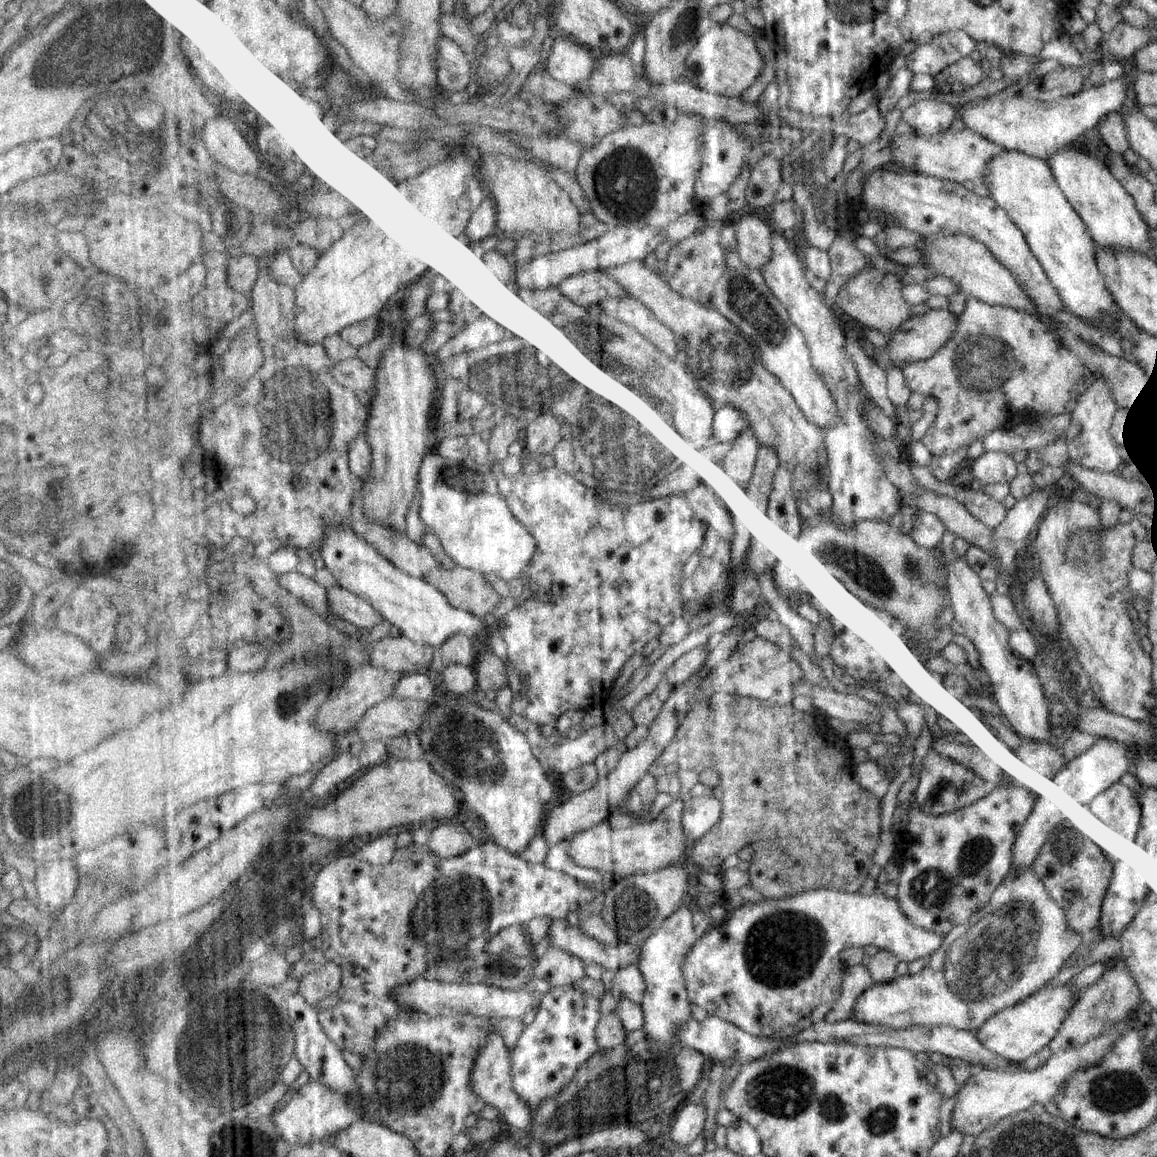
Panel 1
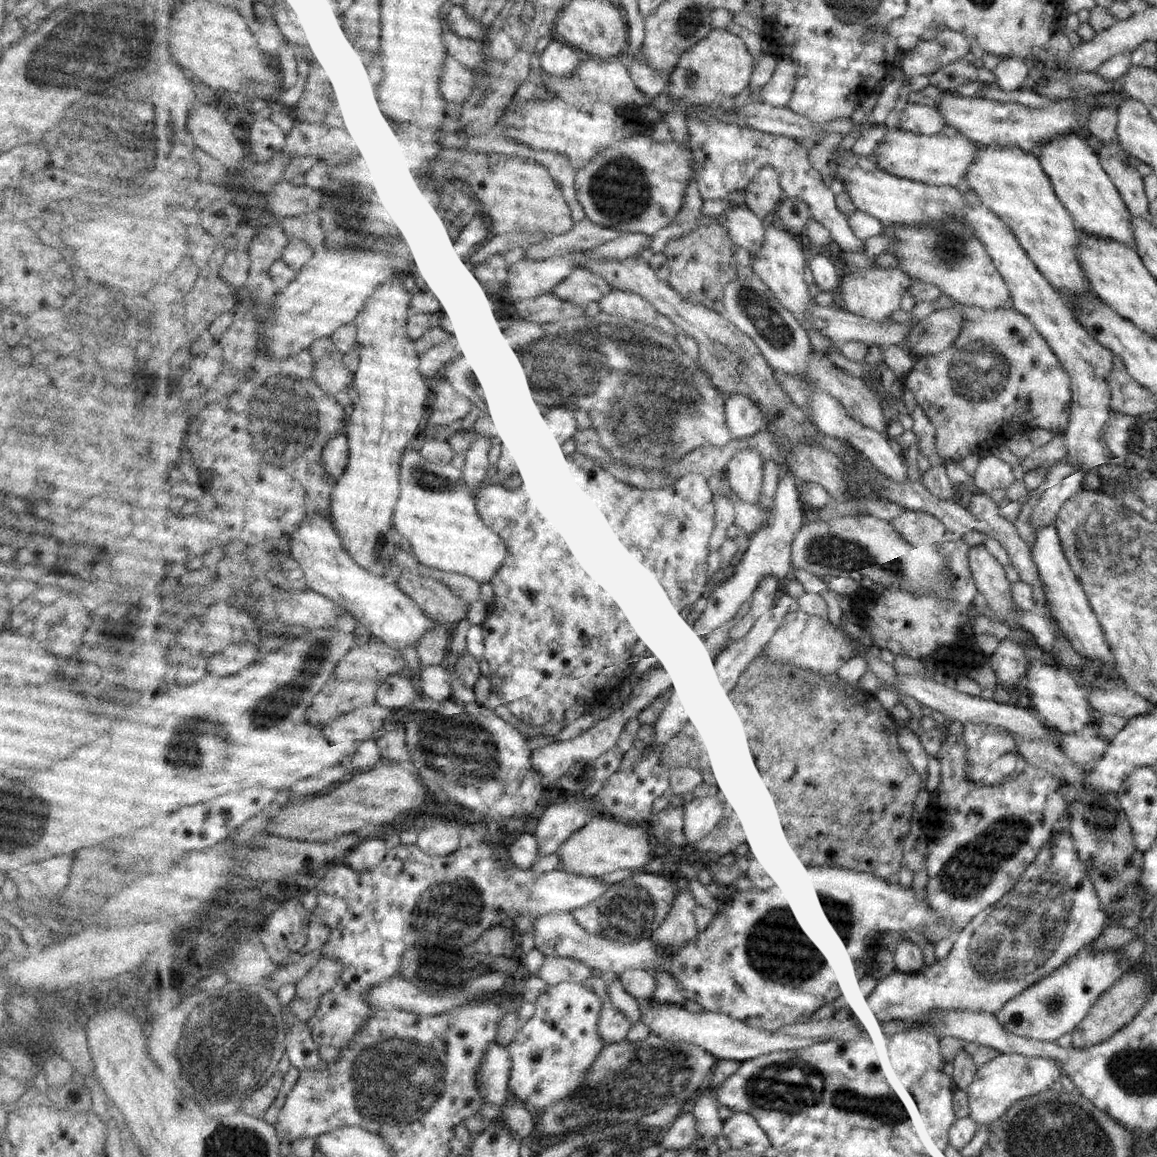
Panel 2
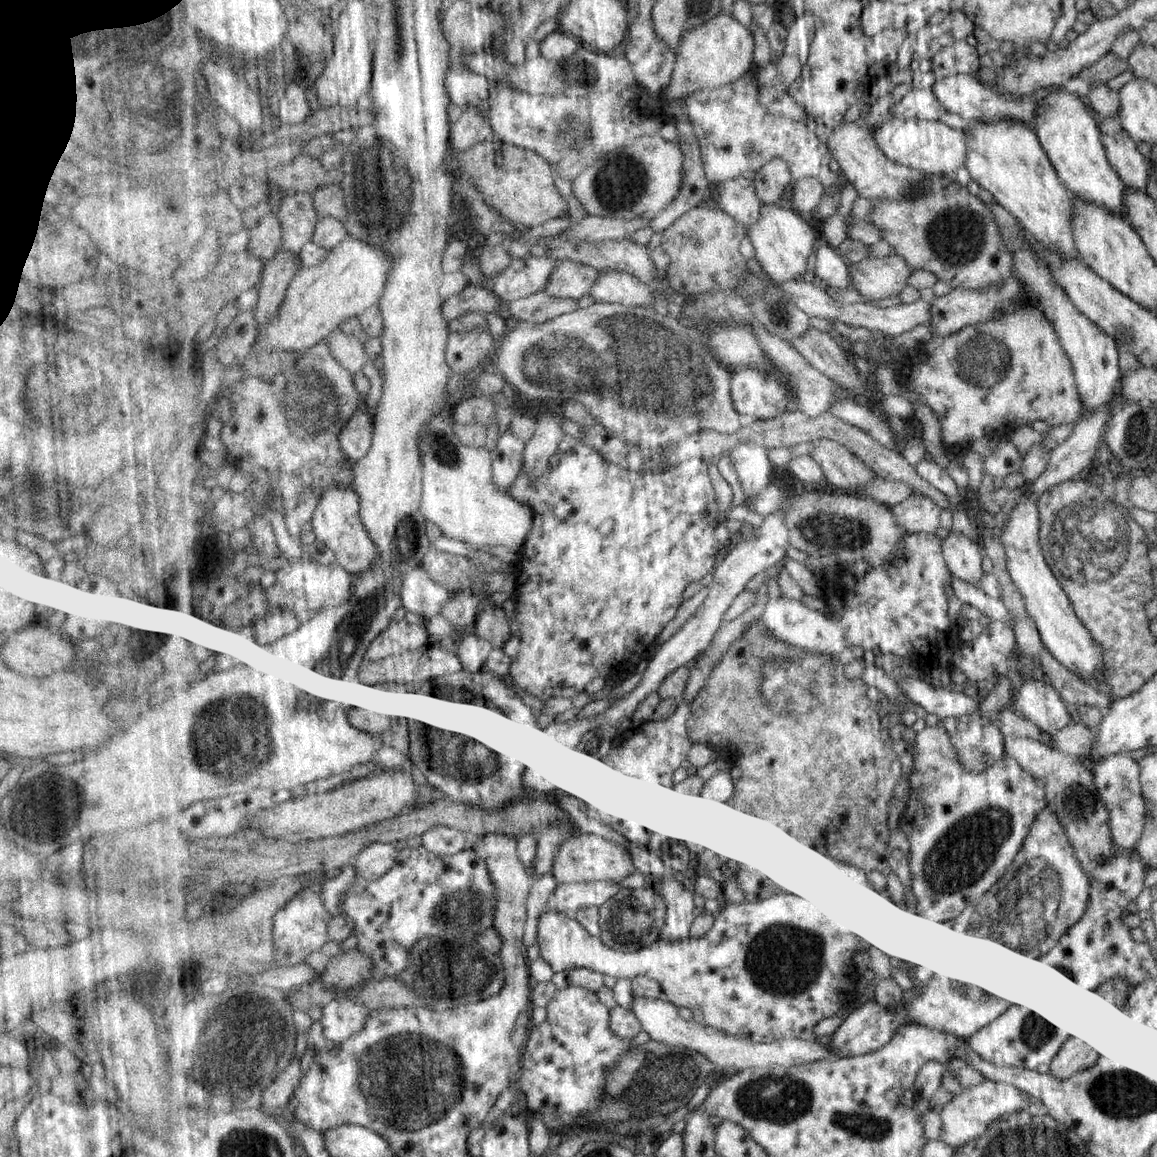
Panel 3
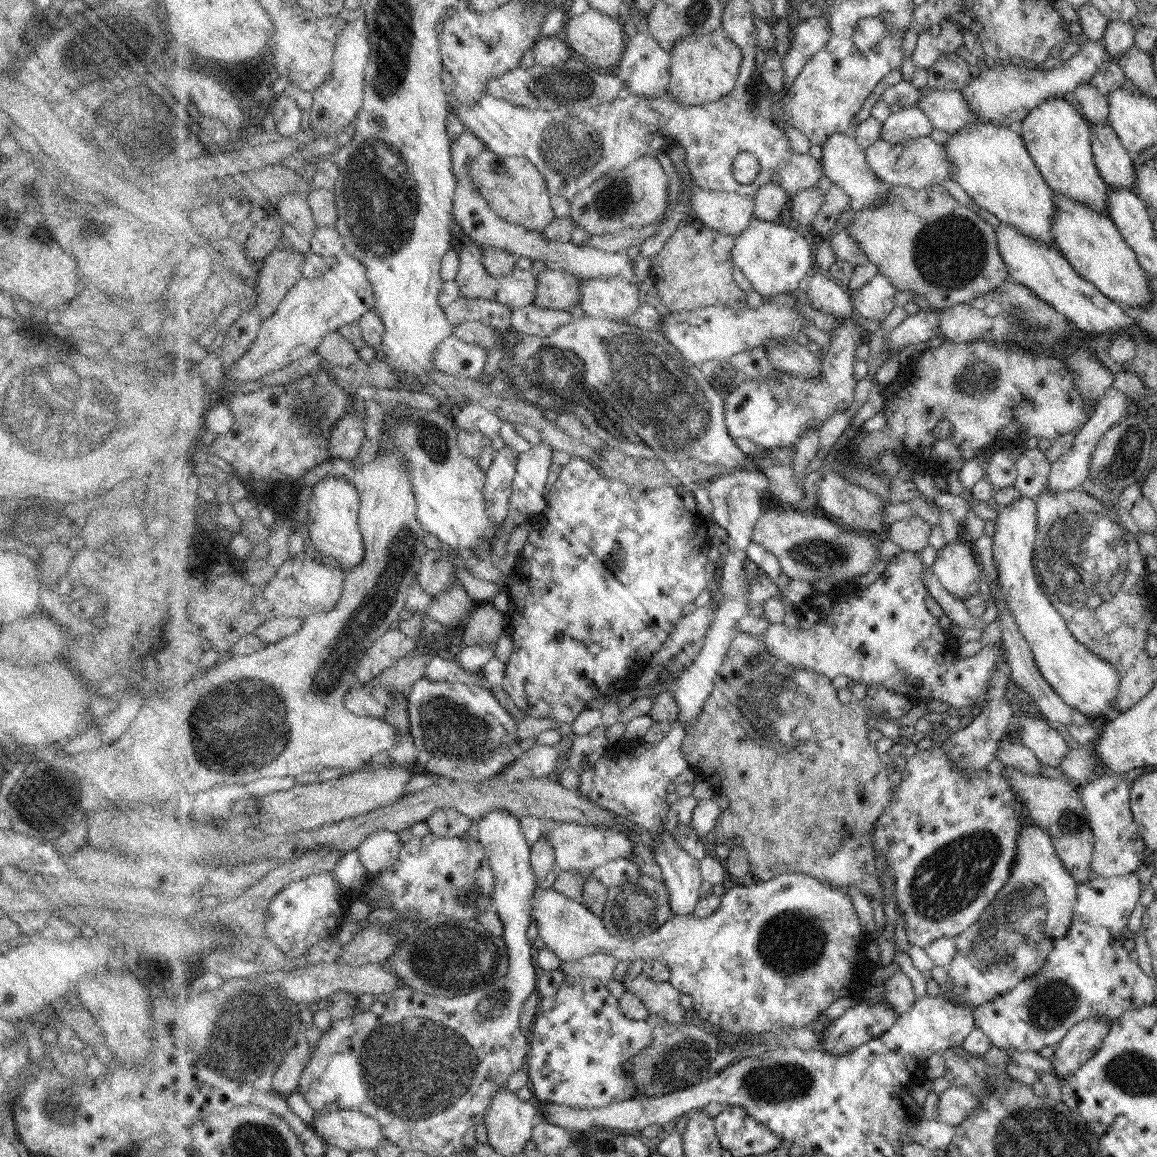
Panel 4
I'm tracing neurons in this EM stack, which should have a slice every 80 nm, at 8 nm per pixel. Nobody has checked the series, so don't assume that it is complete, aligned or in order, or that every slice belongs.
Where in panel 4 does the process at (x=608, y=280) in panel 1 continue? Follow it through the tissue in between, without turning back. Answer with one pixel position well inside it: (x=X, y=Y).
(x=560, y=290)

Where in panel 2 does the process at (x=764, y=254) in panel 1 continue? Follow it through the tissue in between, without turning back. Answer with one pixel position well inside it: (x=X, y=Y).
(x=748, y=230)

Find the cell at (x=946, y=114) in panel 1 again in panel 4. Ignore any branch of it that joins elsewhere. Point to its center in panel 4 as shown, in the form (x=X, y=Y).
(x=910, y=123)

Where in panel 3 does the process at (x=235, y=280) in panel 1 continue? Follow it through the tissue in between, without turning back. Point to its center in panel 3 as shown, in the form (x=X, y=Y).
(x=267, y=240)

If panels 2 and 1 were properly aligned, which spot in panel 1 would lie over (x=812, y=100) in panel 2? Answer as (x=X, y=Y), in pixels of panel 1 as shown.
(x=817, y=95)

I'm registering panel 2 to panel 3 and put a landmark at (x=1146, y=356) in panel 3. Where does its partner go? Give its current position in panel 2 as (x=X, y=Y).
(x=1142, y=367)

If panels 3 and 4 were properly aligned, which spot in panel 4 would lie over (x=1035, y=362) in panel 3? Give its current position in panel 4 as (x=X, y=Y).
(x=1029, y=377)

